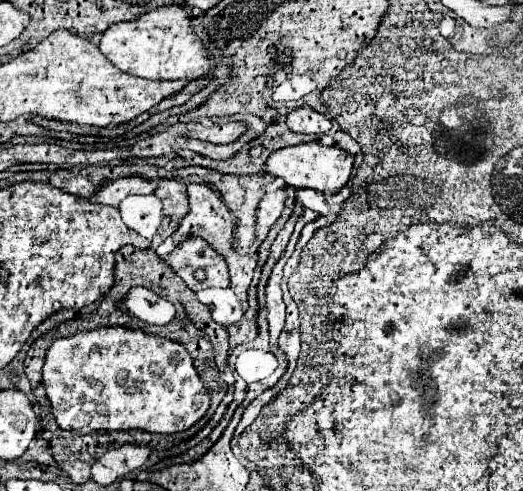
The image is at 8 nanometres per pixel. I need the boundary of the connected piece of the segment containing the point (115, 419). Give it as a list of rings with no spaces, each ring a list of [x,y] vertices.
[[[120,325],[78,331],[76,335],[56,339],[44,357],[42,383],[46,387],[46,397],[58,427],[78,435],[130,429],[168,435],[180,433],[200,421],[210,407],[210,391],[204,387],[198,371],[192,365],[192,357],[182,343]]]

